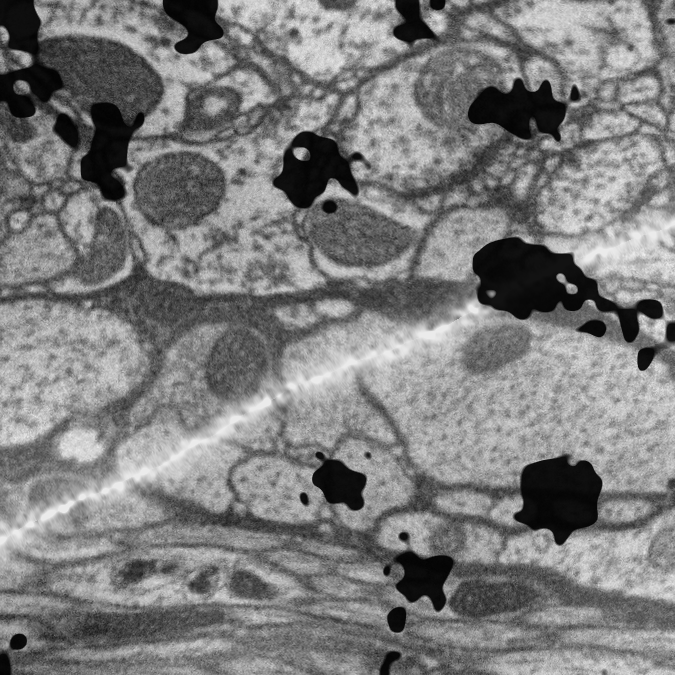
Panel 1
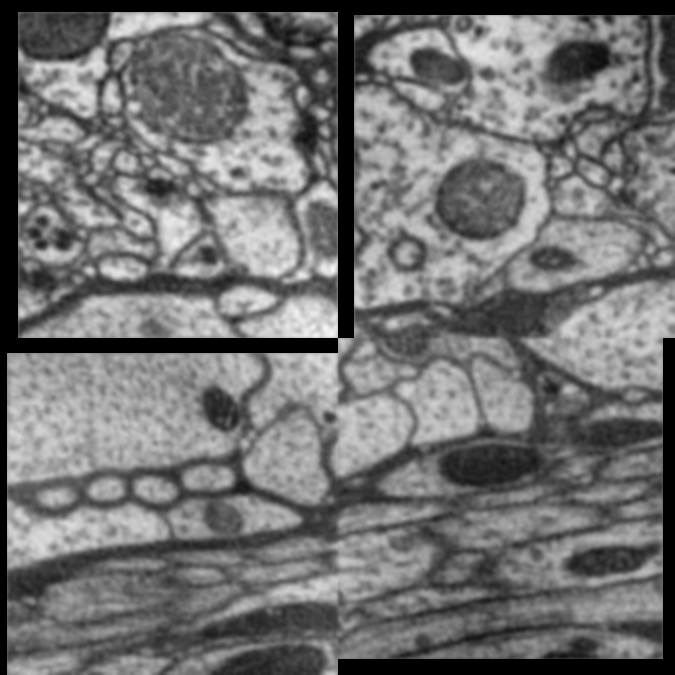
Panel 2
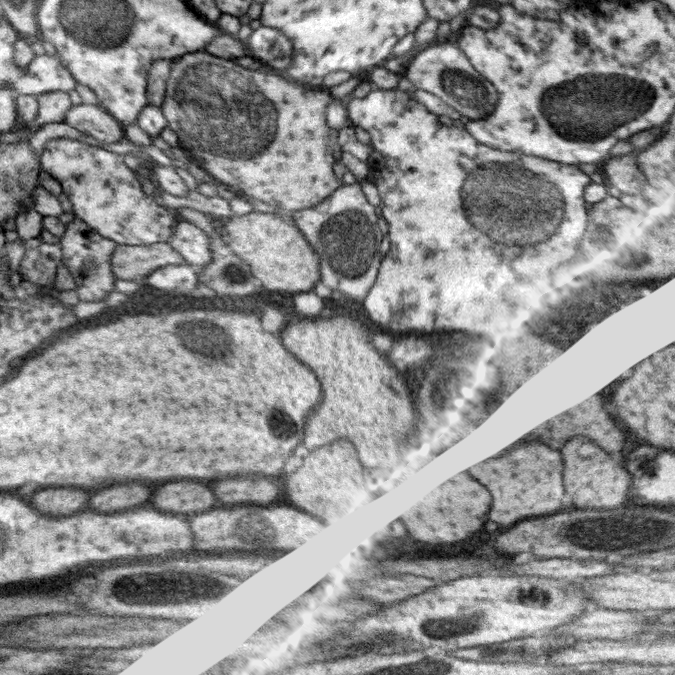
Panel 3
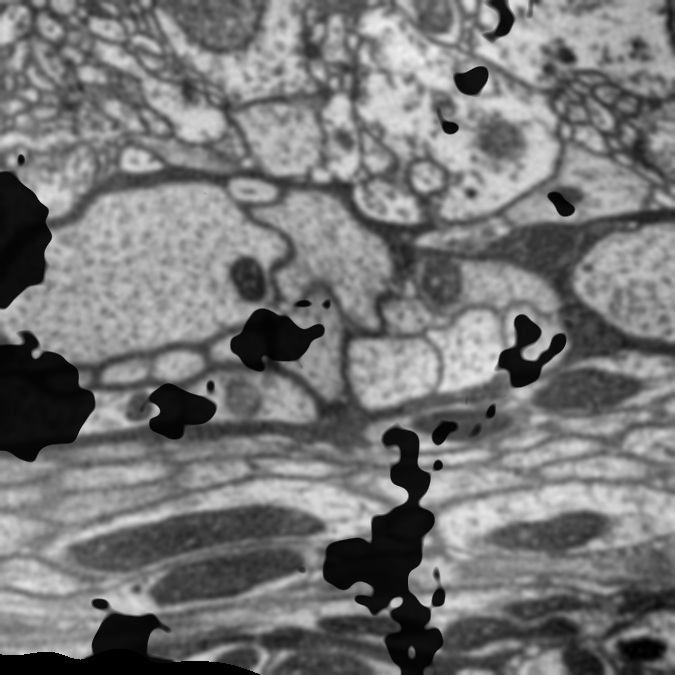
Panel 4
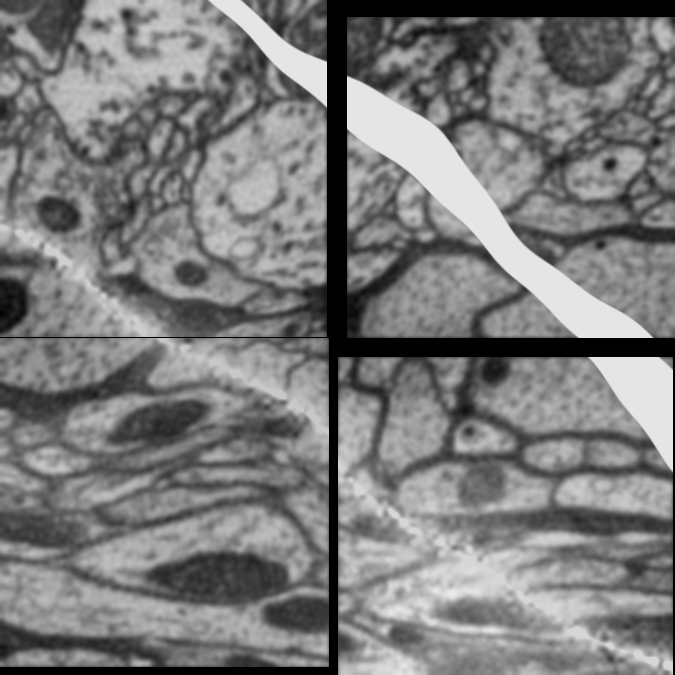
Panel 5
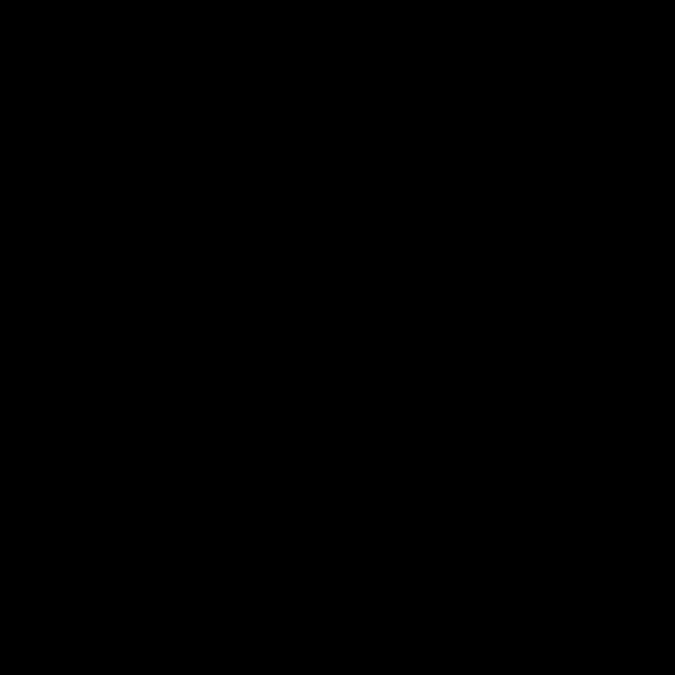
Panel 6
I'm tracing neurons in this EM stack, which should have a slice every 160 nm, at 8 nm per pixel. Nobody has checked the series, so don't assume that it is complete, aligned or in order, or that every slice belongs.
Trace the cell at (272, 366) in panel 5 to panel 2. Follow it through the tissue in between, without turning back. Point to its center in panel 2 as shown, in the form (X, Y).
(446, 410)

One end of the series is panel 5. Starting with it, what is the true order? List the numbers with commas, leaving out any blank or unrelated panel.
5, 4, 2, 3, 1

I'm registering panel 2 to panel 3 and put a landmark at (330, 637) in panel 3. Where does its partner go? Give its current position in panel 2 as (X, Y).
(265, 618)

